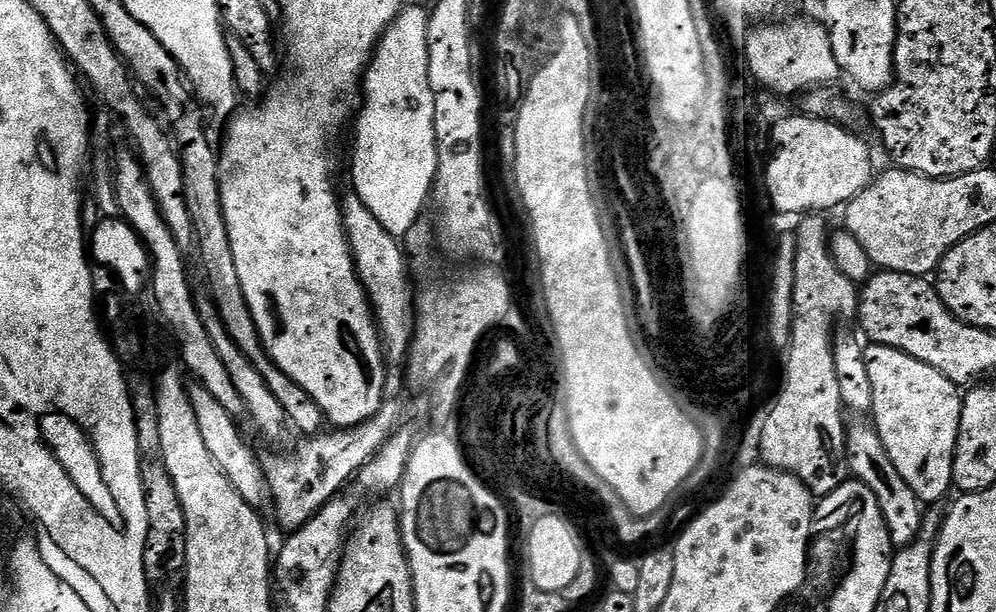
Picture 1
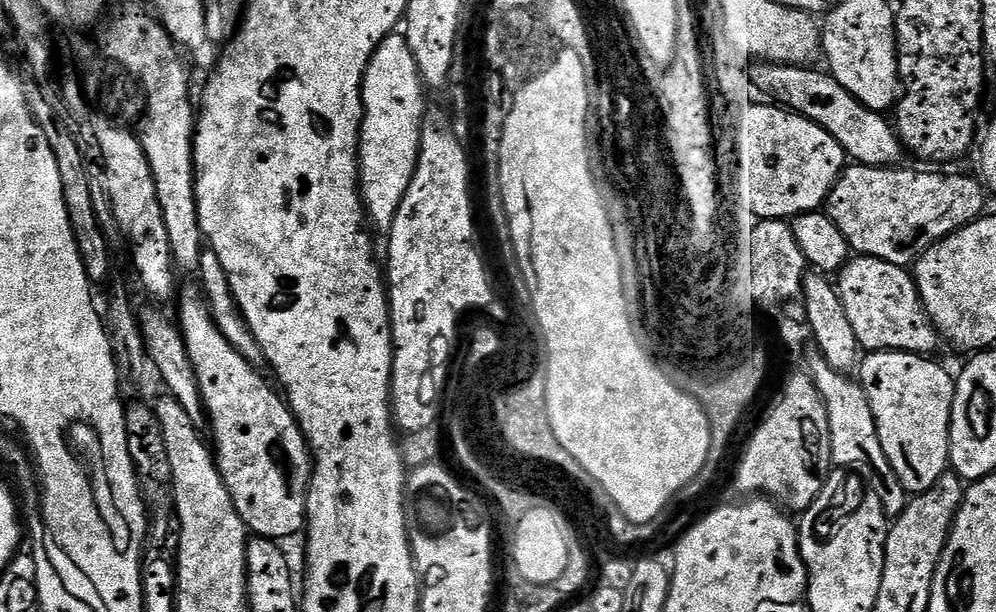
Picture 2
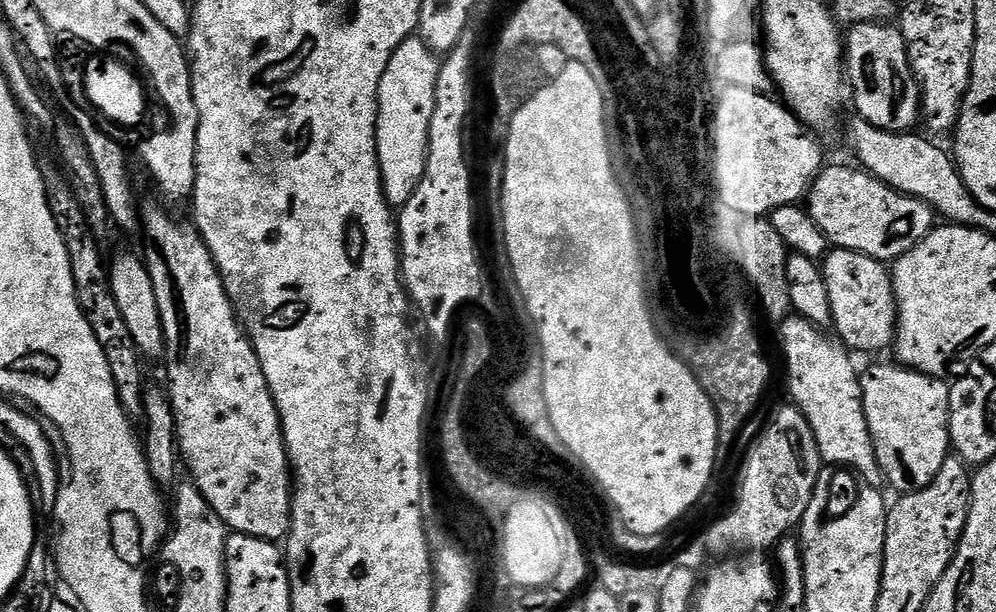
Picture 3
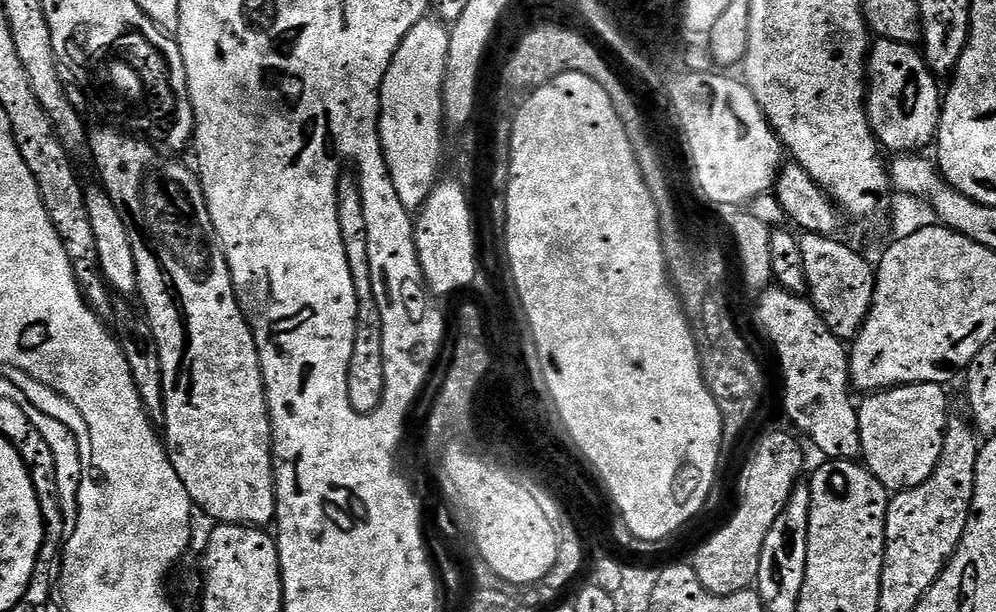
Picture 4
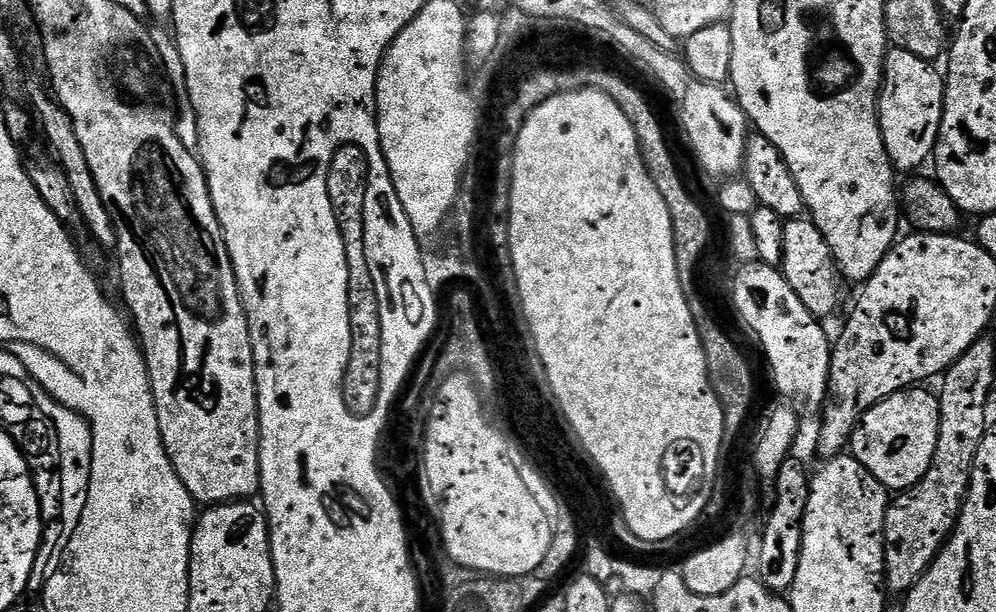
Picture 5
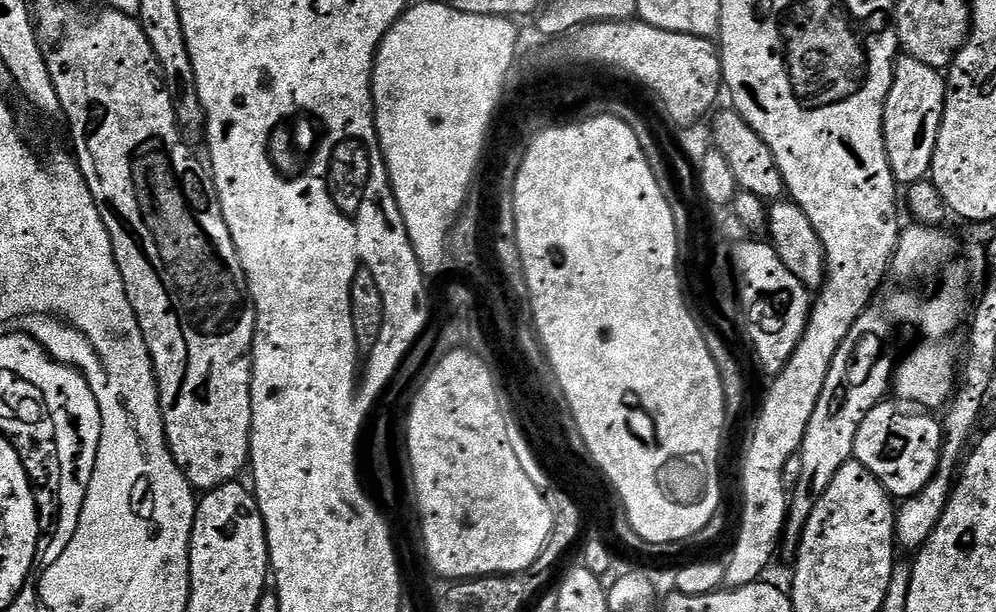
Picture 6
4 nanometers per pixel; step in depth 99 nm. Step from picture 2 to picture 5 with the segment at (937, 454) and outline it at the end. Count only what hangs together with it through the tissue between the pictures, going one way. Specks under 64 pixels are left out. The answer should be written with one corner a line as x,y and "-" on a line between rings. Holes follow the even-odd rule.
913,386
887,396
864,414
852,433
851,455
862,462
878,482
896,494
920,483
926,470
930,470
934,450
938,446
940,402
935,391
927,392
926,389

